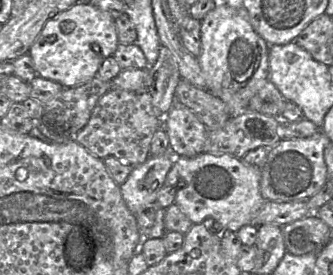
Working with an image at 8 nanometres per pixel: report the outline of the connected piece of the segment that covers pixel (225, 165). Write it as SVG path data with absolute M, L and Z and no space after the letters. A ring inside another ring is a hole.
M201 153L192 158L176 156L164 185L175 190L175 204L193 224L213 219L236 233L241 227L252 224L255 214L265 202L260 182L261 168L258 166L229 154Z

